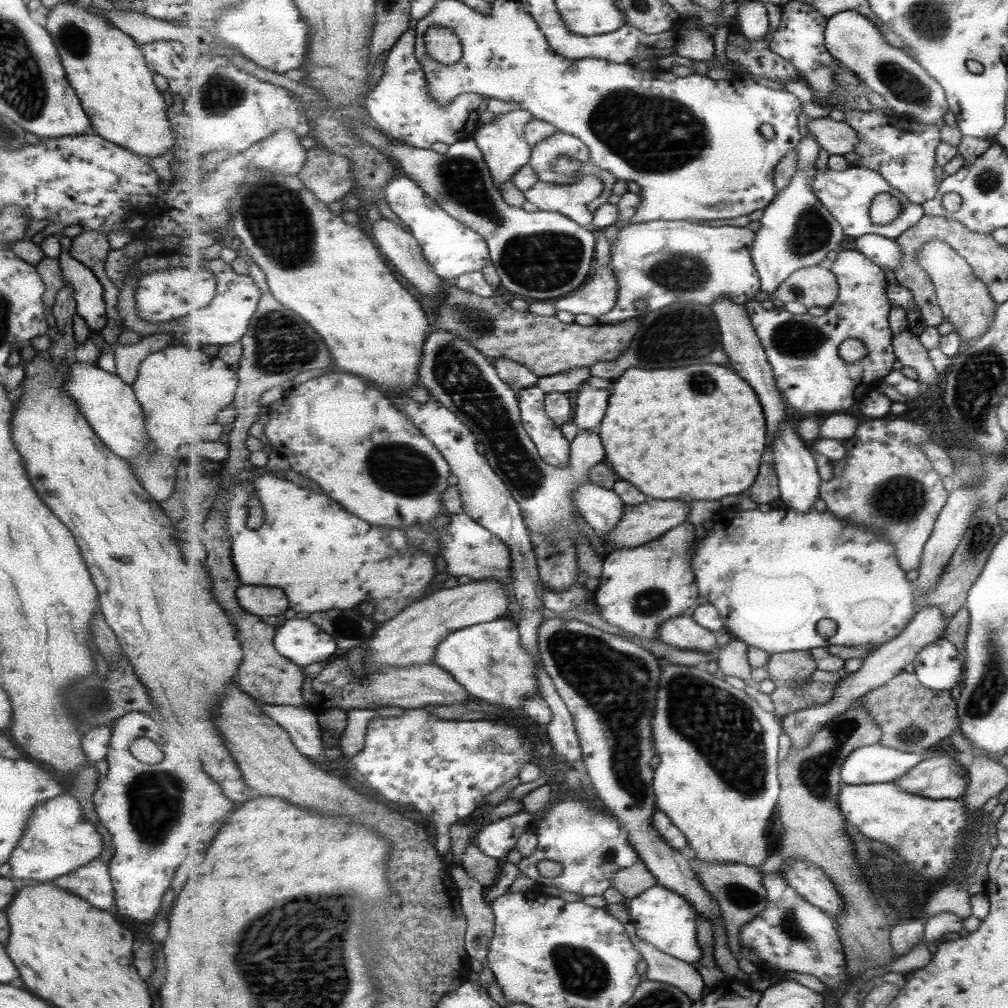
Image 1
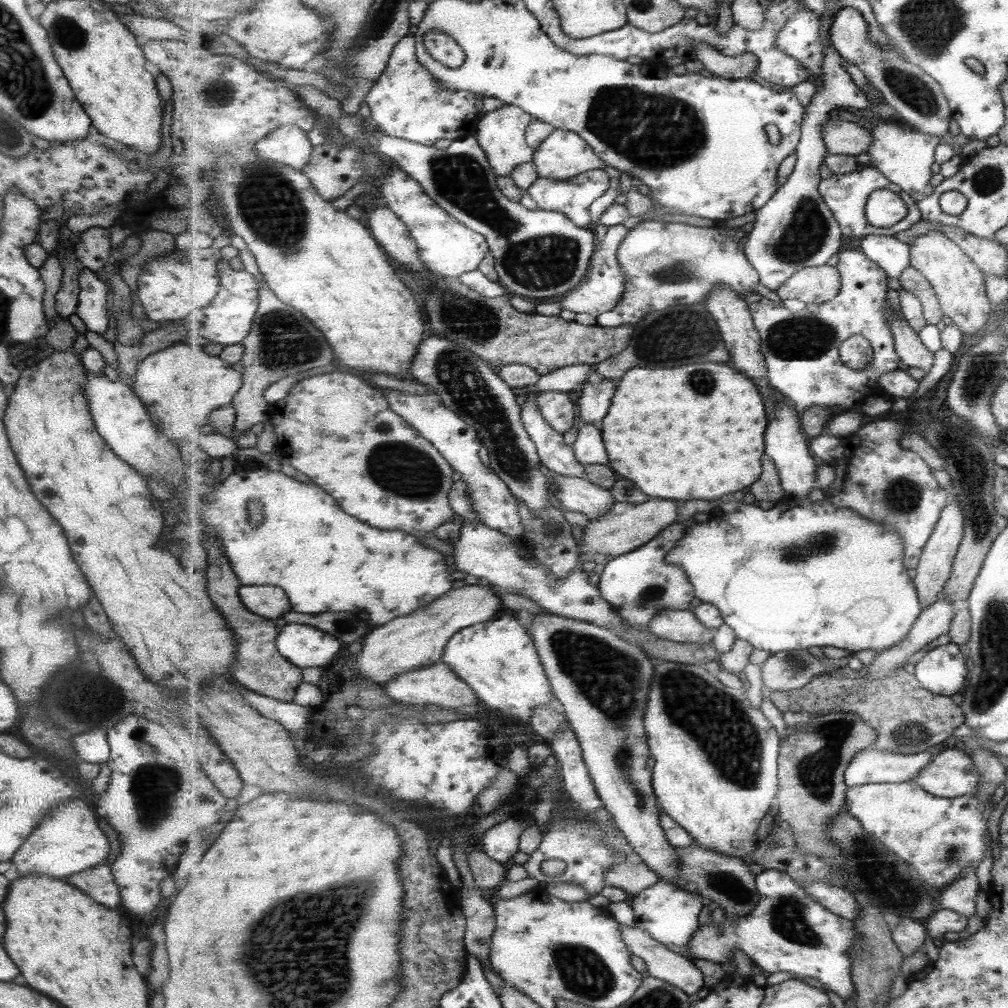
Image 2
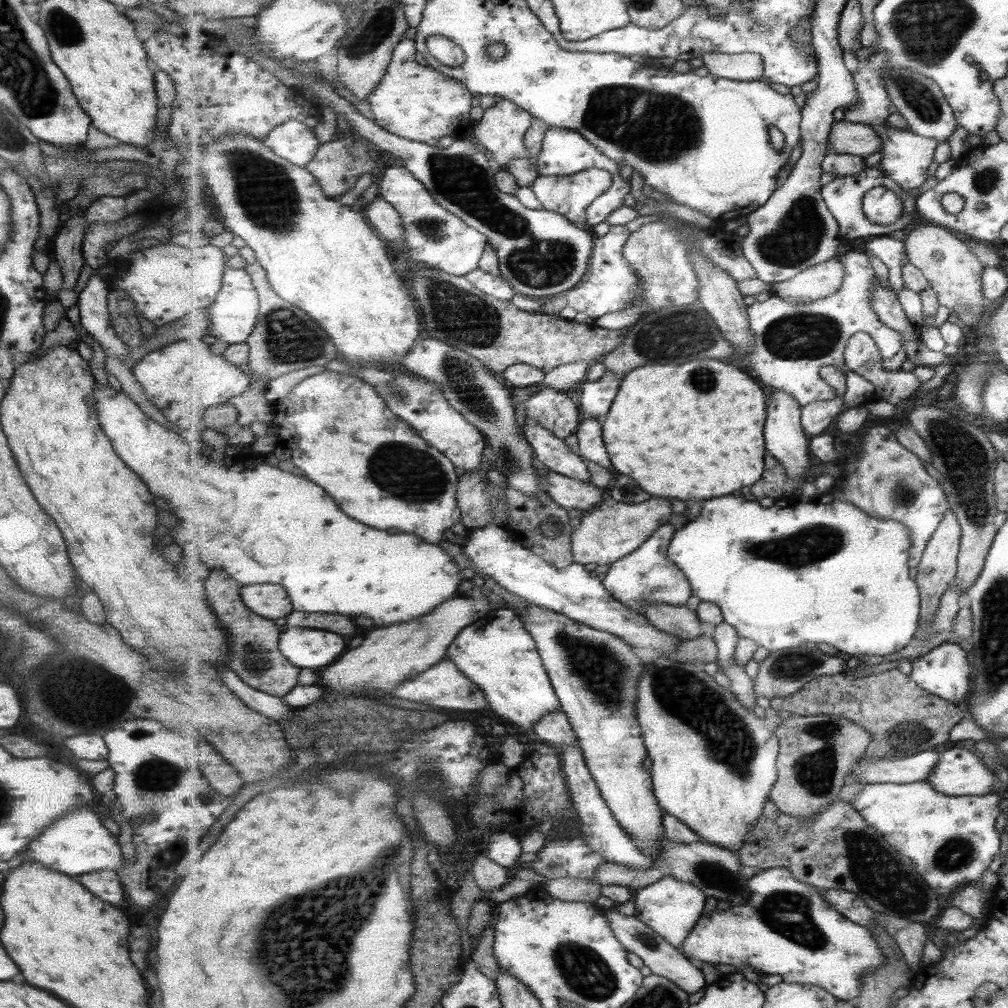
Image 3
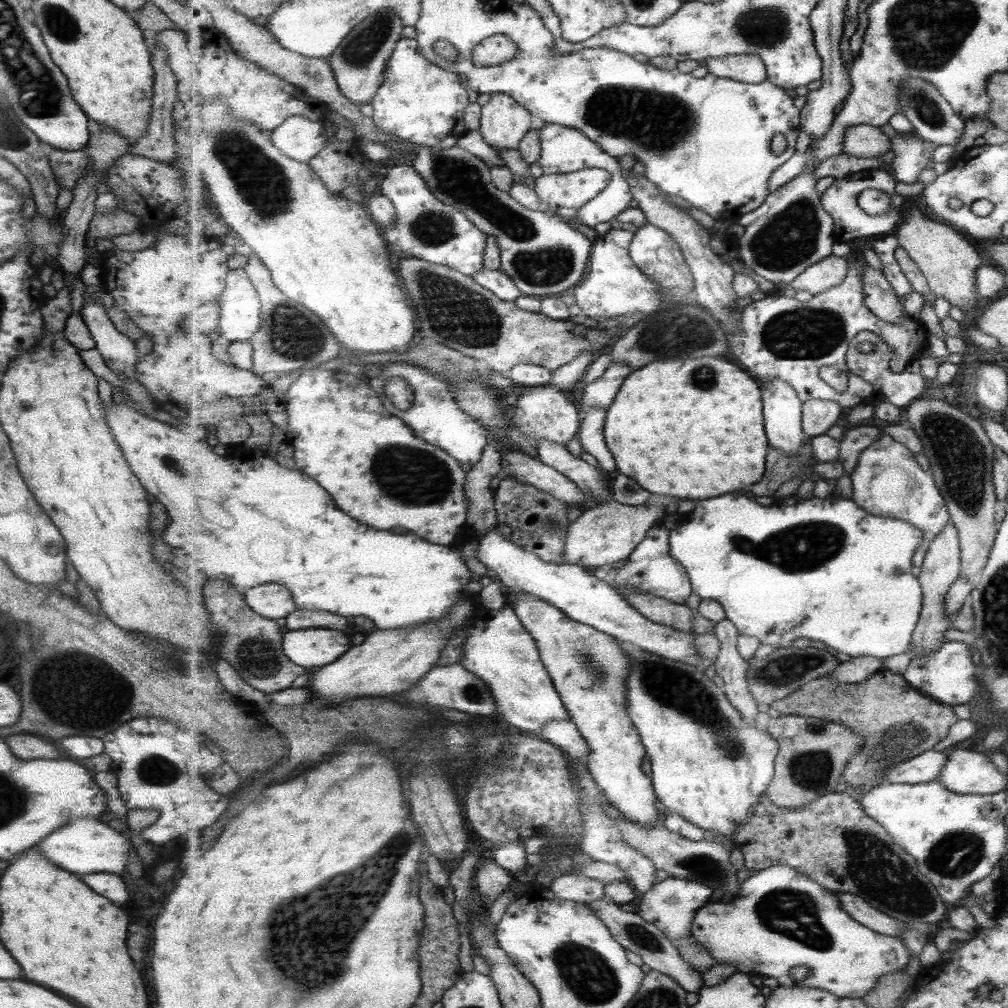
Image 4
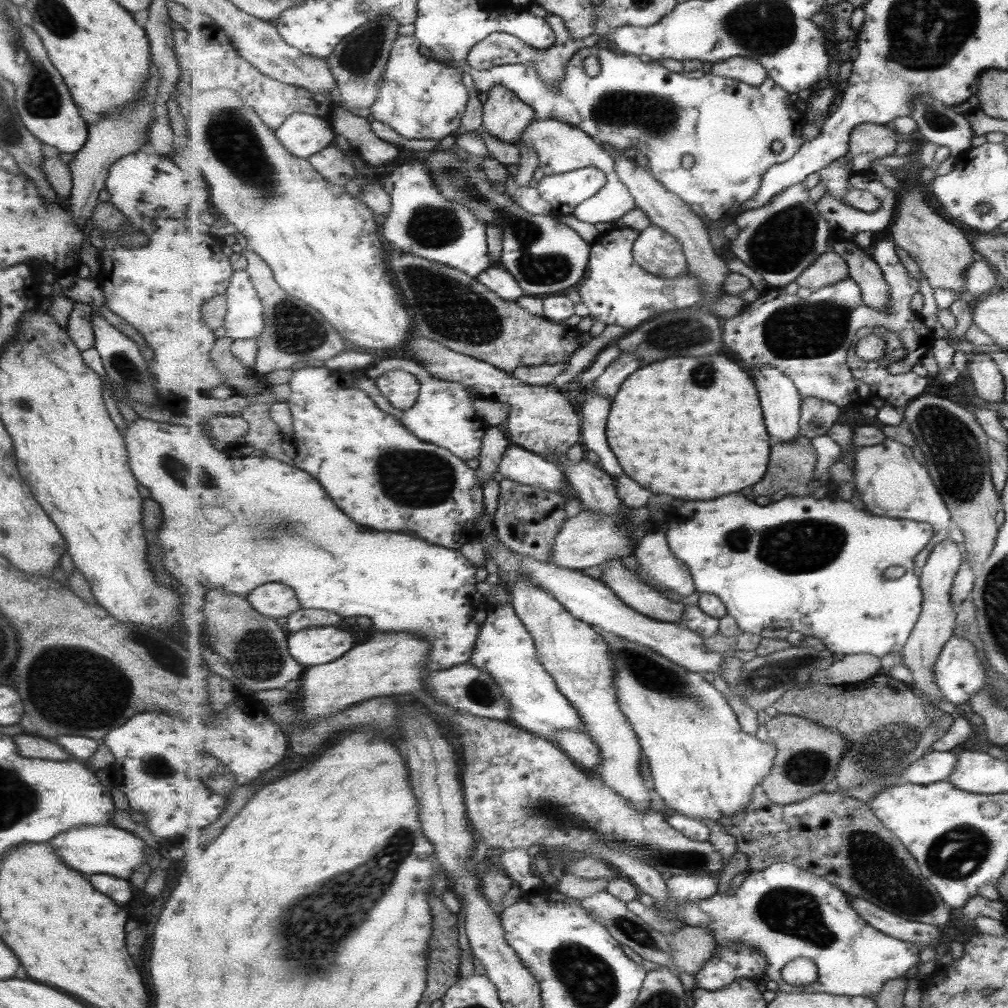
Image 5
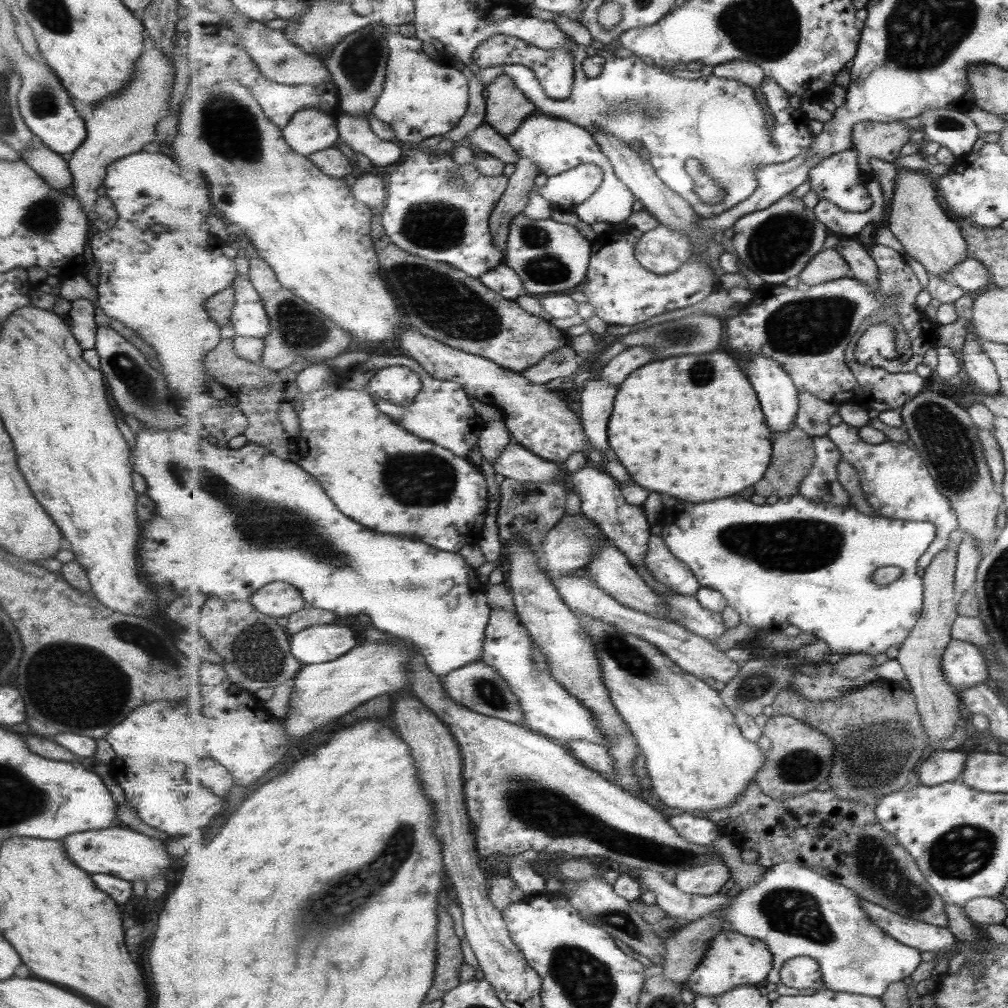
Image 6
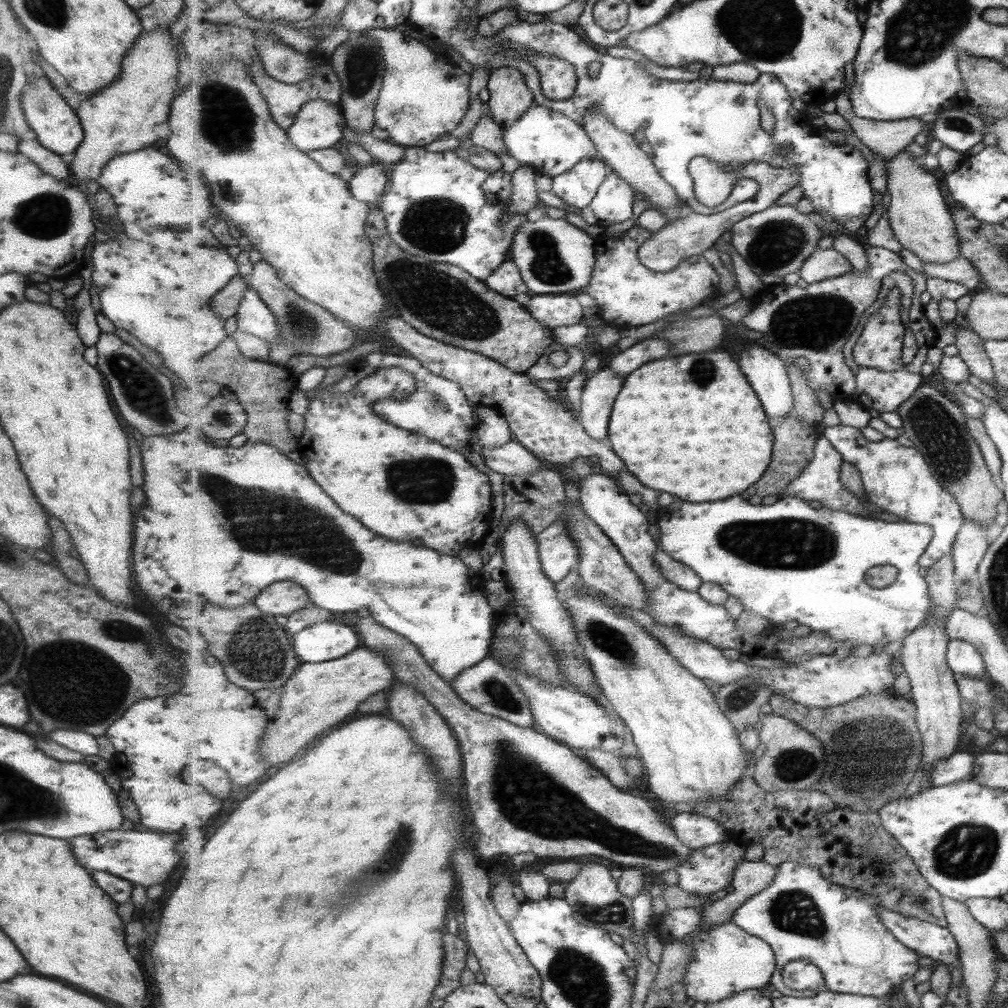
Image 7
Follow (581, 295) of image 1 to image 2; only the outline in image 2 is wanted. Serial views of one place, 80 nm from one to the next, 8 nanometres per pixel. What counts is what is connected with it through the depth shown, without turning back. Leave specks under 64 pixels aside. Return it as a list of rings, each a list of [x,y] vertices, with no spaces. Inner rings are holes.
[[[622,225],[608,228],[605,238],[596,246],[594,255],[590,259],[590,270],[586,274],[586,278],[573,290],[567,291],[567,295],[557,303],[561,304],[561,309],[567,309],[577,314],[585,312],[585,314],[598,317],[618,306],[626,294],[627,282],[622,264],[618,259],[618,250],[621,243],[626,239],[627,233],[629,233],[629,229],[627,230]]]

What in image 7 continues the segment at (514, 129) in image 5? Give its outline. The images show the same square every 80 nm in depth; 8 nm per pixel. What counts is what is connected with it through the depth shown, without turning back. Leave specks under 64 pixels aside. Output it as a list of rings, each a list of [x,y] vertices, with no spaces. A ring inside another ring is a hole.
[[[511,65],[496,68],[490,74],[488,91],[487,108],[503,130],[511,128],[536,103],[524,74]]]

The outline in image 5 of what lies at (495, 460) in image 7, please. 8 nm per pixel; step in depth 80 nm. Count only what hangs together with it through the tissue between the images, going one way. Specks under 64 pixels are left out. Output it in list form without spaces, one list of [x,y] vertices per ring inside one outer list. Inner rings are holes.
[[[517,444],[506,450],[498,472],[505,479],[556,493],[563,492],[570,483],[557,464]]]

